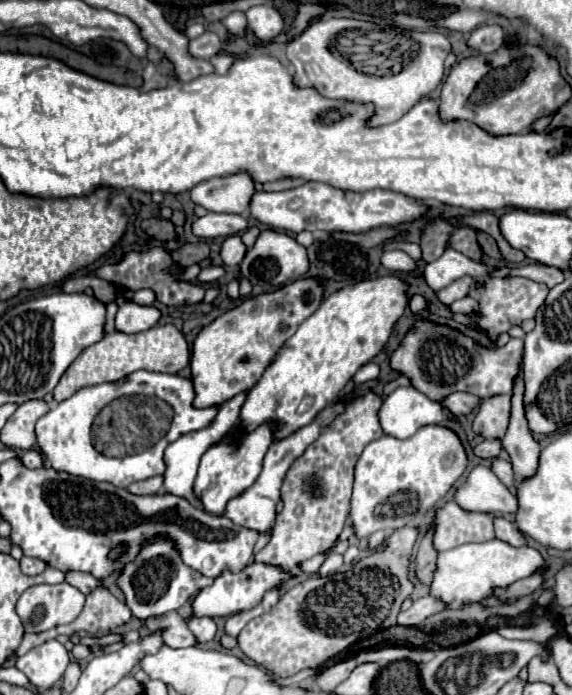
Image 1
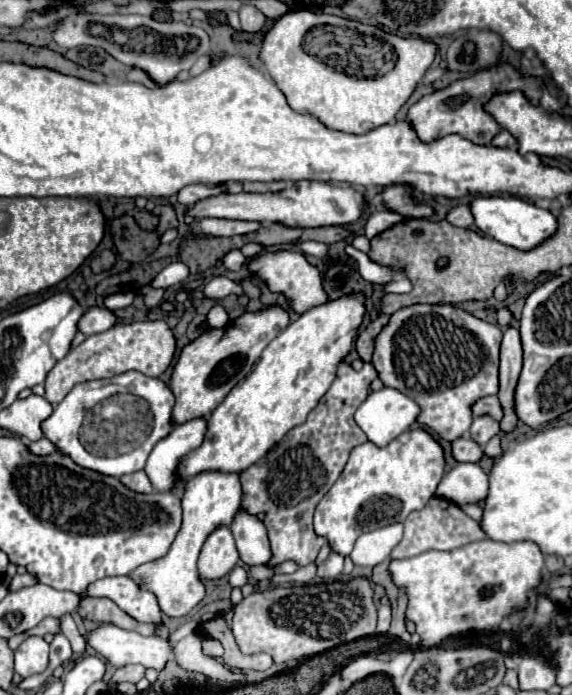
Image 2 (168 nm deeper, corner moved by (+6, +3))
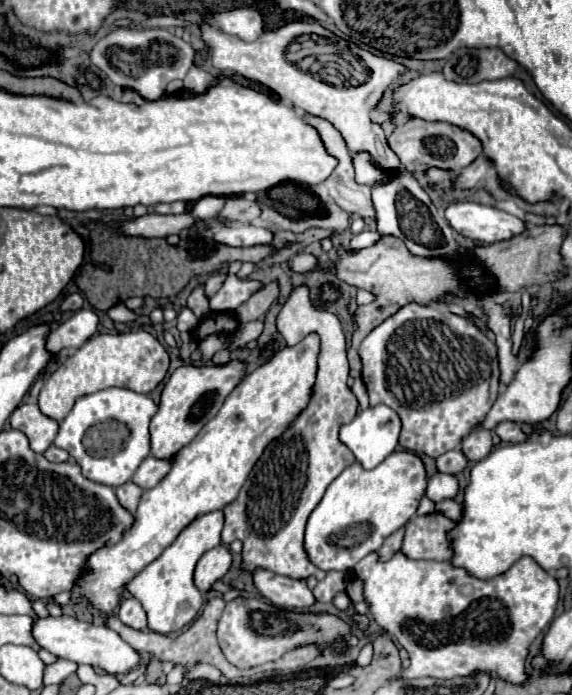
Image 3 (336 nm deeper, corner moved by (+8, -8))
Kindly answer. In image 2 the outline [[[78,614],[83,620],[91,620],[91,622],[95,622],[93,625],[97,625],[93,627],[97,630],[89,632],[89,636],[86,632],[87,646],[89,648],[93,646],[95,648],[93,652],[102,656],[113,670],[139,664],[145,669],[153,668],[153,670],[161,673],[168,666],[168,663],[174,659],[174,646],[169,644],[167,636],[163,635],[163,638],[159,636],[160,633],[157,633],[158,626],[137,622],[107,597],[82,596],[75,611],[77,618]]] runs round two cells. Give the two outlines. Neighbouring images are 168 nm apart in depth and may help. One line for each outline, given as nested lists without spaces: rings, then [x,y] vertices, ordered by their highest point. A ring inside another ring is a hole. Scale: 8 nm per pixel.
[[[82,596],[75,611],[77,618],[78,614],[83,620],[95,622],[93,625],[114,624],[118,628],[137,632],[142,634],[142,636],[153,635],[159,630],[159,627],[153,624],[137,622],[137,620],[129,616],[122,608],[118,608],[117,604],[107,597]]]
[[[97,624],[93,627],[97,630],[93,632],[86,632],[87,646],[95,648],[93,652],[104,658],[108,662],[108,665],[114,669],[123,669],[128,665],[139,664],[145,669],[156,670],[161,673],[164,668],[168,666],[168,663],[174,659],[174,646],[169,644],[169,639],[167,636],[163,635],[161,638],[160,633],[154,633],[149,636],[142,636],[137,632],[132,632],[130,630],[125,630],[124,628],[118,628],[114,624]]]

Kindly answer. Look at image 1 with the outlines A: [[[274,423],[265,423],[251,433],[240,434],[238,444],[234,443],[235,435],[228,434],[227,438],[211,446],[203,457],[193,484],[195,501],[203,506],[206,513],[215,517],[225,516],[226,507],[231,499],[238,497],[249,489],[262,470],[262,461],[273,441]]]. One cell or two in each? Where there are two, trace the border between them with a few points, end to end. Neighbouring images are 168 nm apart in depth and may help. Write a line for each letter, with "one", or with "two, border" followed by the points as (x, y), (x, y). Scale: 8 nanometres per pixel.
A: one

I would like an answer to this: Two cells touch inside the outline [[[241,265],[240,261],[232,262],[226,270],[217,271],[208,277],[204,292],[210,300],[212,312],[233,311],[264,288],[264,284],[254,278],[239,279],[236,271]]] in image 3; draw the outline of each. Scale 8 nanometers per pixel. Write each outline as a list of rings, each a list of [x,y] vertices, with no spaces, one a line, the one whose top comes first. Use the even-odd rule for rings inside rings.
[[[235,261],[226,267],[228,276],[225,283],[218,293],[209,299],[212,312],[233,311],[239,305],[246,303],[254,293],[264,288],[264,284],[254,278],[239,279],[236,271],[239,271],[241,265],[242,262]]]
[[[226,270],[217,271],[216,273],[212,273],[205,283],[205,295],[207,298],[212,298],[216,293],[220,290],[227,279],[228,273]]]

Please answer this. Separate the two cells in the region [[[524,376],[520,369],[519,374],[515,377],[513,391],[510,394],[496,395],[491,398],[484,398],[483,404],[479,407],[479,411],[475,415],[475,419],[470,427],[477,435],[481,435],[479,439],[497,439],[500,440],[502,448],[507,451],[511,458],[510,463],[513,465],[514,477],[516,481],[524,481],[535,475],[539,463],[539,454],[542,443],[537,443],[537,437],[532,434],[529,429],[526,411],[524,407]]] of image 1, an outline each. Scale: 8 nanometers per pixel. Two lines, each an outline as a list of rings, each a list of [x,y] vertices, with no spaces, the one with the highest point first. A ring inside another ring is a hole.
[[[520,369],[515,377],[511,396],[510,421],[507,432],[500,440],[502,448],[507,451],[513,465],[516,481],[524,481],[535,475],[539,463],[542,443],[537,443],[537,437],[529,429],[524,407],[524,376]]]
[[[510,394],[484,398],[478,410],[470,431],[473,430],[477,435],[481,435],[479,439],[503,439],[510,421]]]

